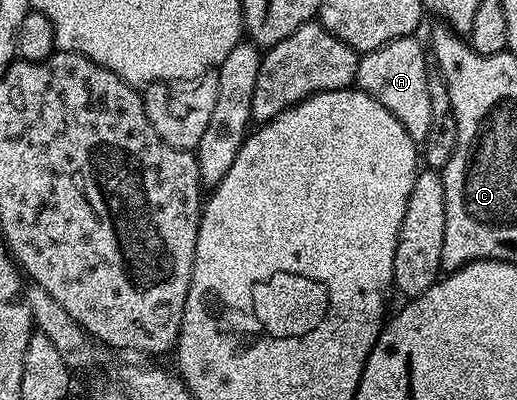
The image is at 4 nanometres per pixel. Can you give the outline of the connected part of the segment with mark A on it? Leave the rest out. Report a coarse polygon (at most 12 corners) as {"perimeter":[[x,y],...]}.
{"perimeter":[[415,36],[363,54],[354,85],[413,141],[430,131],[430,57]]}

